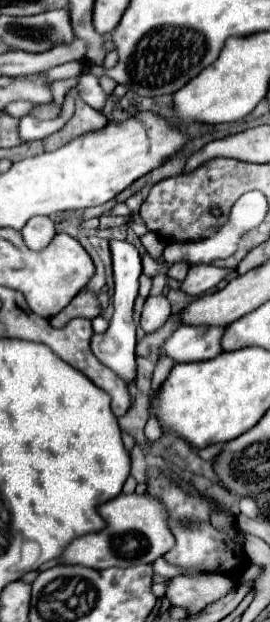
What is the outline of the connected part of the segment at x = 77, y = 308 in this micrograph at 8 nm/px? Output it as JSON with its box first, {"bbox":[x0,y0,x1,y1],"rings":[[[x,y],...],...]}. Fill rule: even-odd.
{"bbox":[49,290,101,326],"rings":[[[81,290],[59,314],[55,314],[49,322],[51,326],[65,326],[71,318],[77,318],[77,316],[83,316],[83,318],[95,318],[101,314],[101,308],[99,308],[99,302],[97,302],[97,296],[93,292],[87,292],[87,290]]]}

